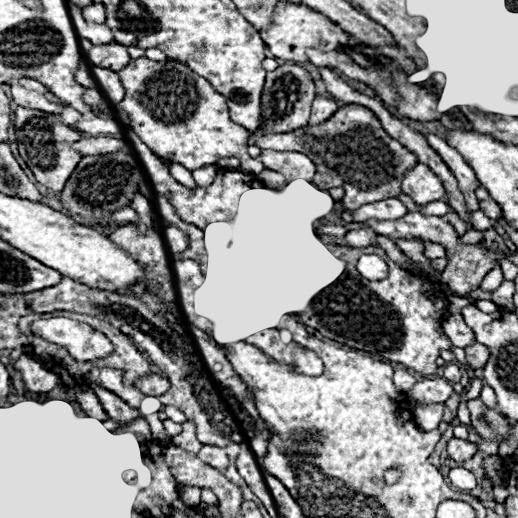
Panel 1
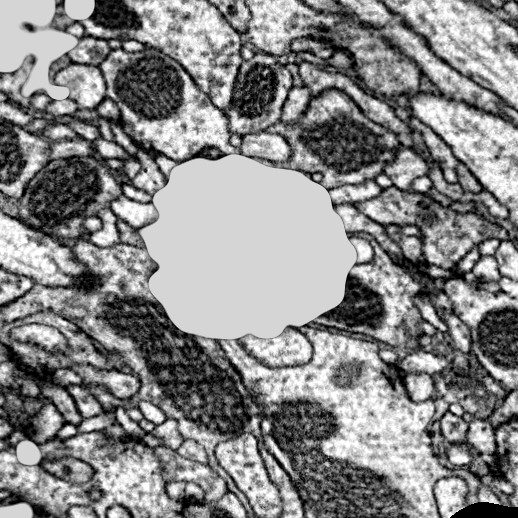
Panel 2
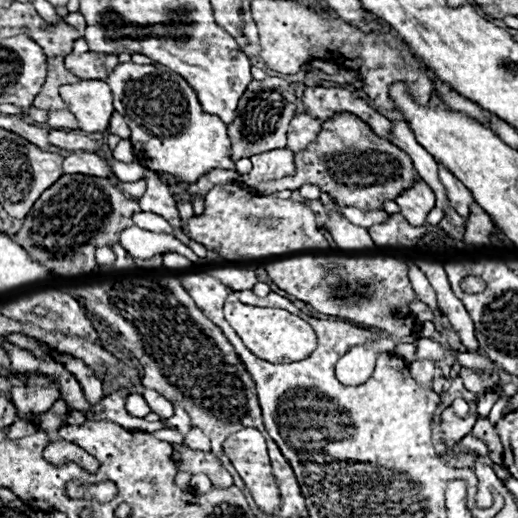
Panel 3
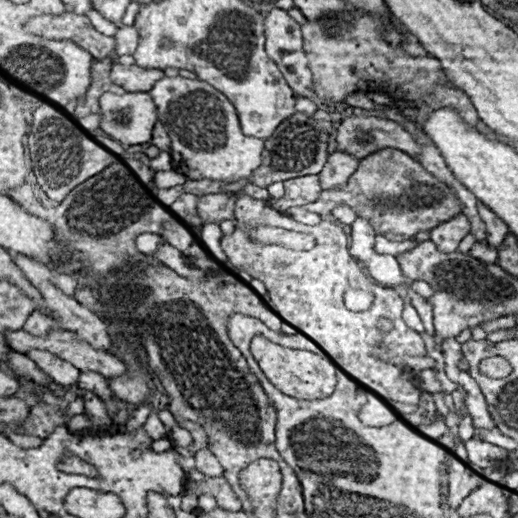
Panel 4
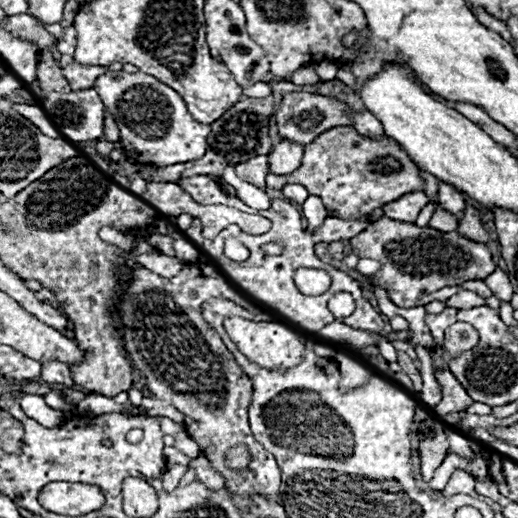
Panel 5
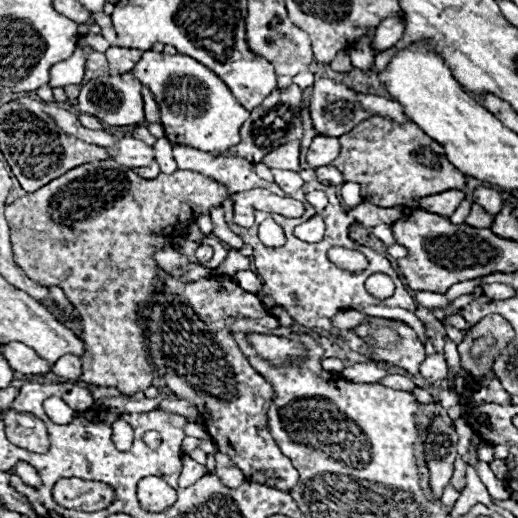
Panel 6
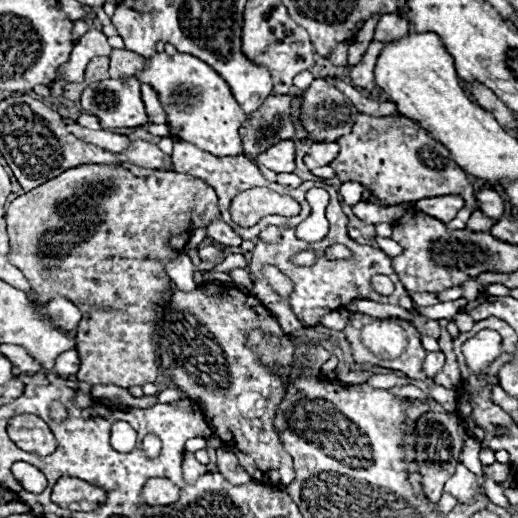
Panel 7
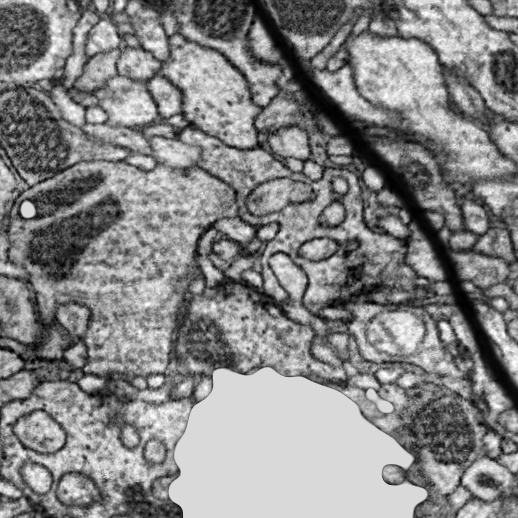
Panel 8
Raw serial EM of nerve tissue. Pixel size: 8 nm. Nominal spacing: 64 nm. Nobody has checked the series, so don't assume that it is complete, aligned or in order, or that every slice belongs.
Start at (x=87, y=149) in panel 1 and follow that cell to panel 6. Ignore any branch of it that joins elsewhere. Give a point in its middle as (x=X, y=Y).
(x=131, y=152)

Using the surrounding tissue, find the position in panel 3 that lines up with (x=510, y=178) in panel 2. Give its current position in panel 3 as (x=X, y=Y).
(x=517, y=211)

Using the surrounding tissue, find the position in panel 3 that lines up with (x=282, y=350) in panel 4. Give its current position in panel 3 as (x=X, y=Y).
(x=256, y=314)

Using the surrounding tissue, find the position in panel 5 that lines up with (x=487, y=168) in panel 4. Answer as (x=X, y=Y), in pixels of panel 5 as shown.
(x=437, y=135)

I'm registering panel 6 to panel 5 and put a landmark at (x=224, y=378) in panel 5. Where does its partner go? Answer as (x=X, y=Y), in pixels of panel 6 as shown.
(x=239, y=383)

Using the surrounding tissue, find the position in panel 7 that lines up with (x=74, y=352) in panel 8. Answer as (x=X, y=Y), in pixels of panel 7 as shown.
(x=66, y=357)

